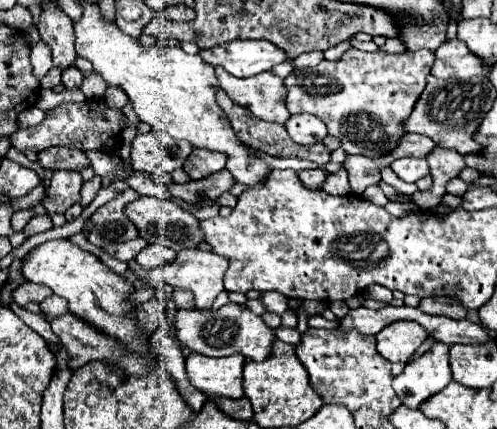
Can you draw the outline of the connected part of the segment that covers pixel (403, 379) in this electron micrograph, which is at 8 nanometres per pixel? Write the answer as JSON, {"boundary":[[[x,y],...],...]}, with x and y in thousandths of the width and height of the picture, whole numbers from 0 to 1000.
{"boundary":[[[873,800],[873,809],[825,841],[813,865],[793,879],[789,907],[797,911],[809,944],[825,953],[845,953],[845,944],[889,911],[909,888],[901,851],[901,809],[893,800]]]}

